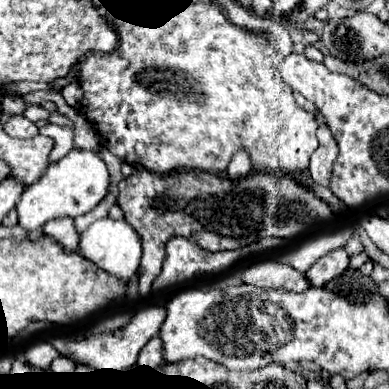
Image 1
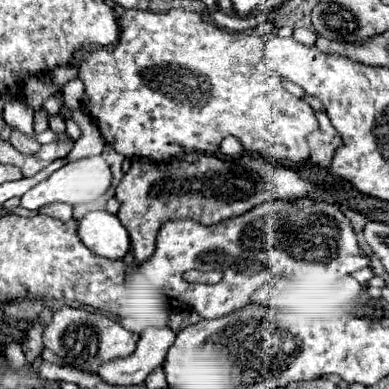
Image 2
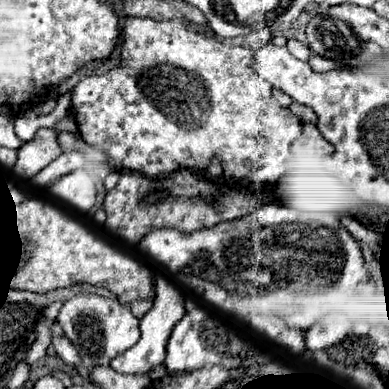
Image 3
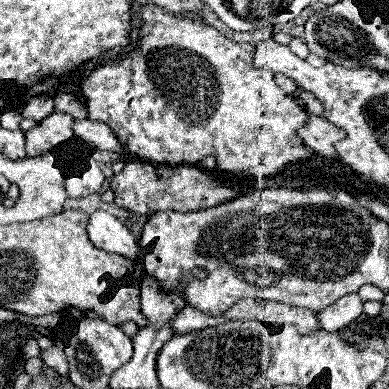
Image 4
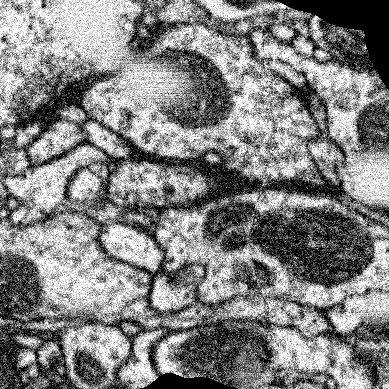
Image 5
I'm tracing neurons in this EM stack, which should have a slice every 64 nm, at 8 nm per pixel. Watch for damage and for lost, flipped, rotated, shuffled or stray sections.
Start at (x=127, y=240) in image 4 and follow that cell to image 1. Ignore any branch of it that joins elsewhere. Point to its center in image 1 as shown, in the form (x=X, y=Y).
(x=115, y=247)

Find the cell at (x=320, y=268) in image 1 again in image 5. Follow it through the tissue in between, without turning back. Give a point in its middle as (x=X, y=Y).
(x=347, y=318)

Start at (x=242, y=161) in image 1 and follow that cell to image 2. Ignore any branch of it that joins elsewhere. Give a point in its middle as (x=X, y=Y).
(x=232, y=149)

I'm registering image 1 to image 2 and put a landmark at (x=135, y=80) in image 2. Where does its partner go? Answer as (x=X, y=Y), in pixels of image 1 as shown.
(x=134, y=84)

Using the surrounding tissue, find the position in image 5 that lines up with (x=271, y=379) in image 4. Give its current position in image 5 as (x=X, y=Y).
(x=283, y=373)

